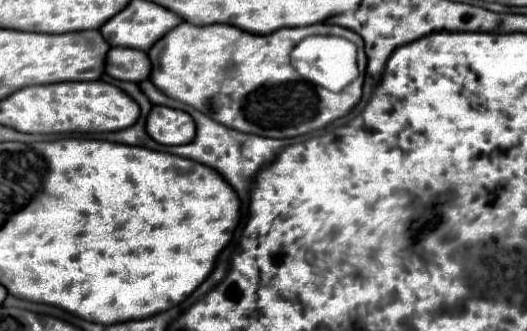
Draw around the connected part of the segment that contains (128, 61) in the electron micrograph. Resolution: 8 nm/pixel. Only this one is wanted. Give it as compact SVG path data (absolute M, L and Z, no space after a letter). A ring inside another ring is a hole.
M110 48L106 72L118 80L142 82L150 78L152 64L146 52L134 48Z

